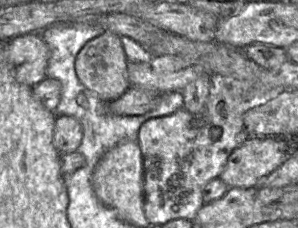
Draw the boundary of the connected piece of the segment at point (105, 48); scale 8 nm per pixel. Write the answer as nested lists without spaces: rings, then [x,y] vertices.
[[[107,29],[81,48],[75,59],[75,71],[82,84],[105,102],[119,98],[130,87],[127,58],[121,39]]]

